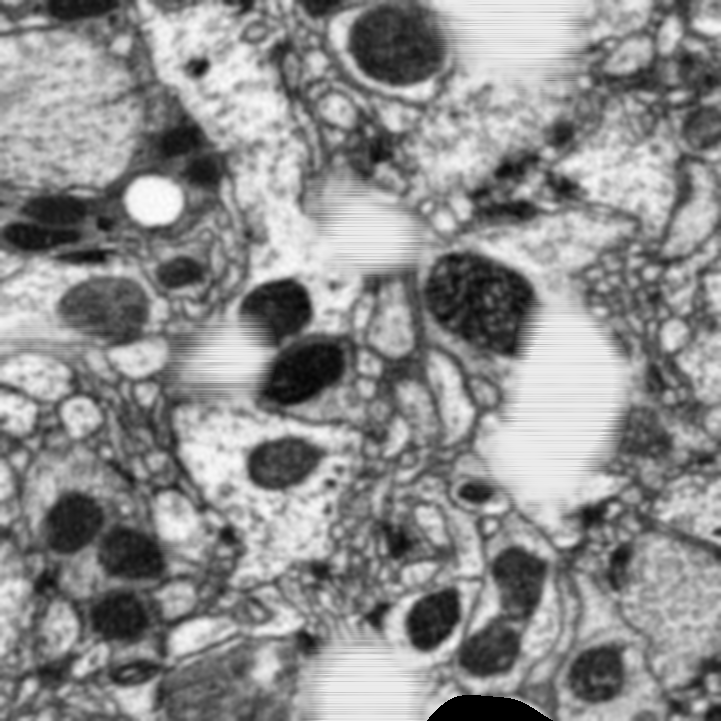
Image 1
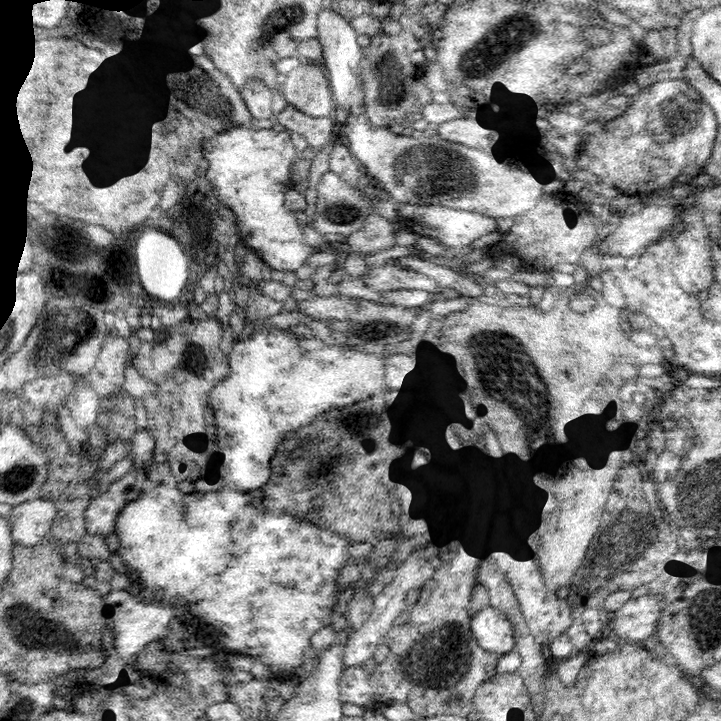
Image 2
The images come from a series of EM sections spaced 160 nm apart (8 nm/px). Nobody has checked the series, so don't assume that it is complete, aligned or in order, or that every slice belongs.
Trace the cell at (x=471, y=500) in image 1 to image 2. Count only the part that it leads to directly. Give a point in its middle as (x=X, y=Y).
(x=493, y=631)

